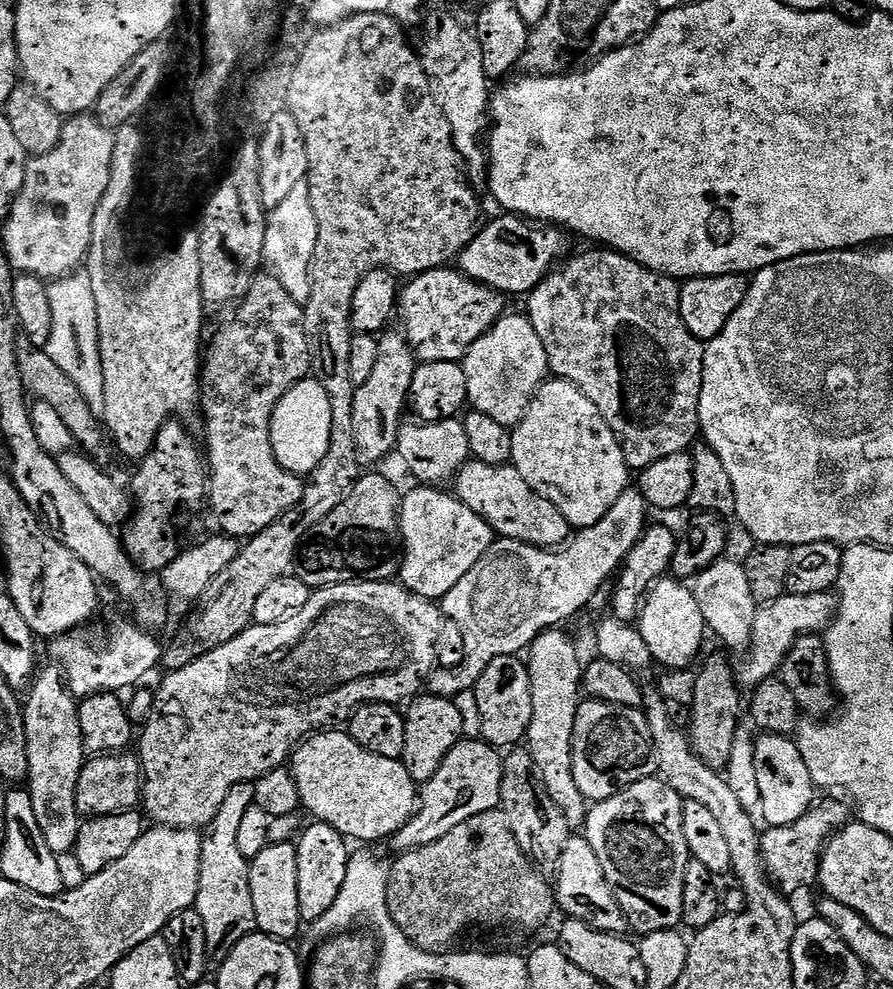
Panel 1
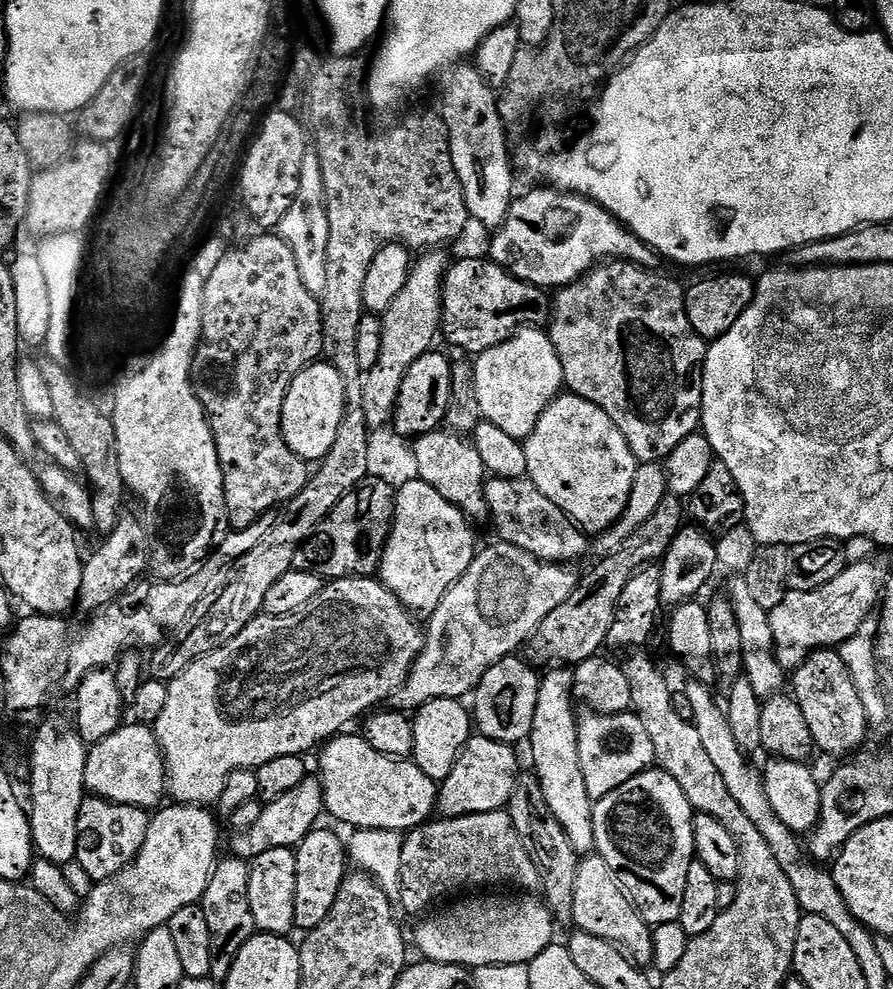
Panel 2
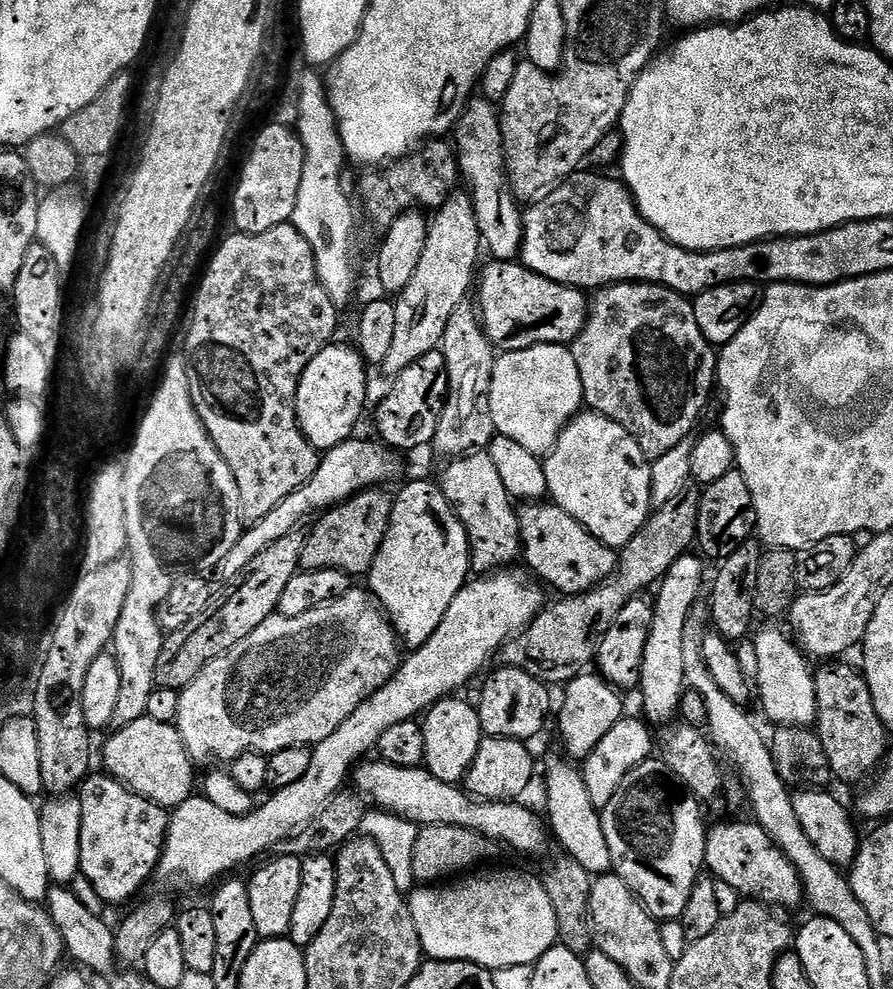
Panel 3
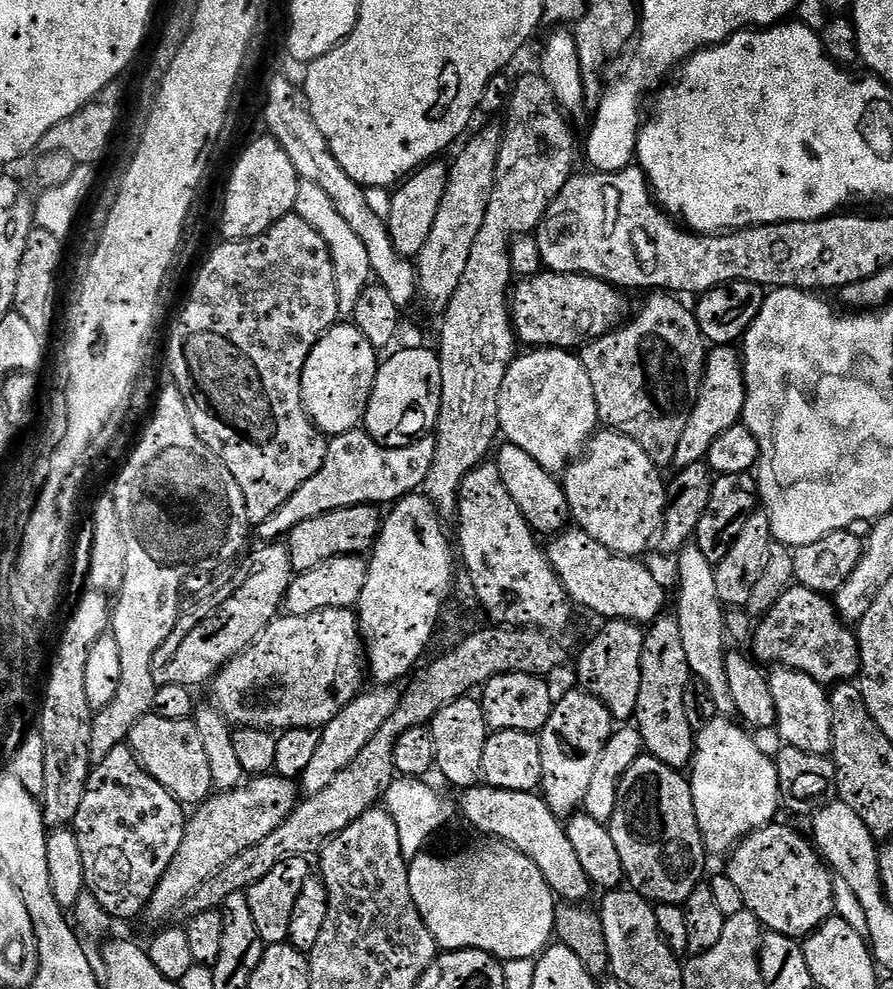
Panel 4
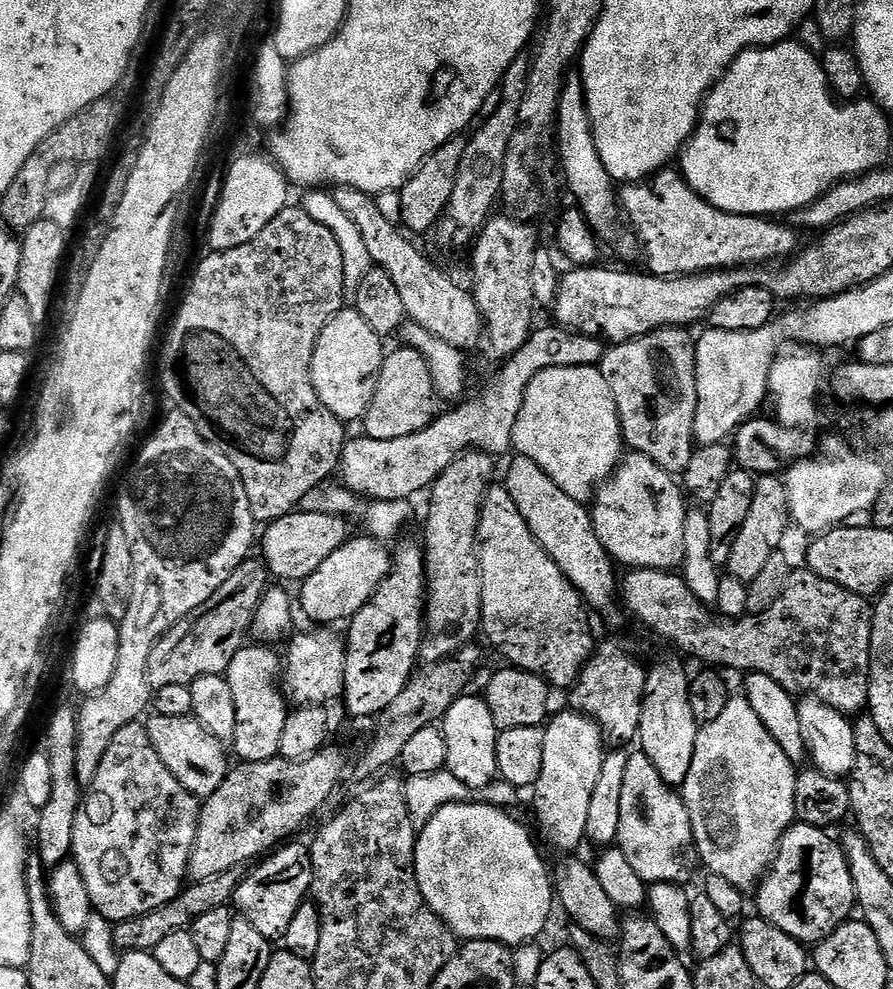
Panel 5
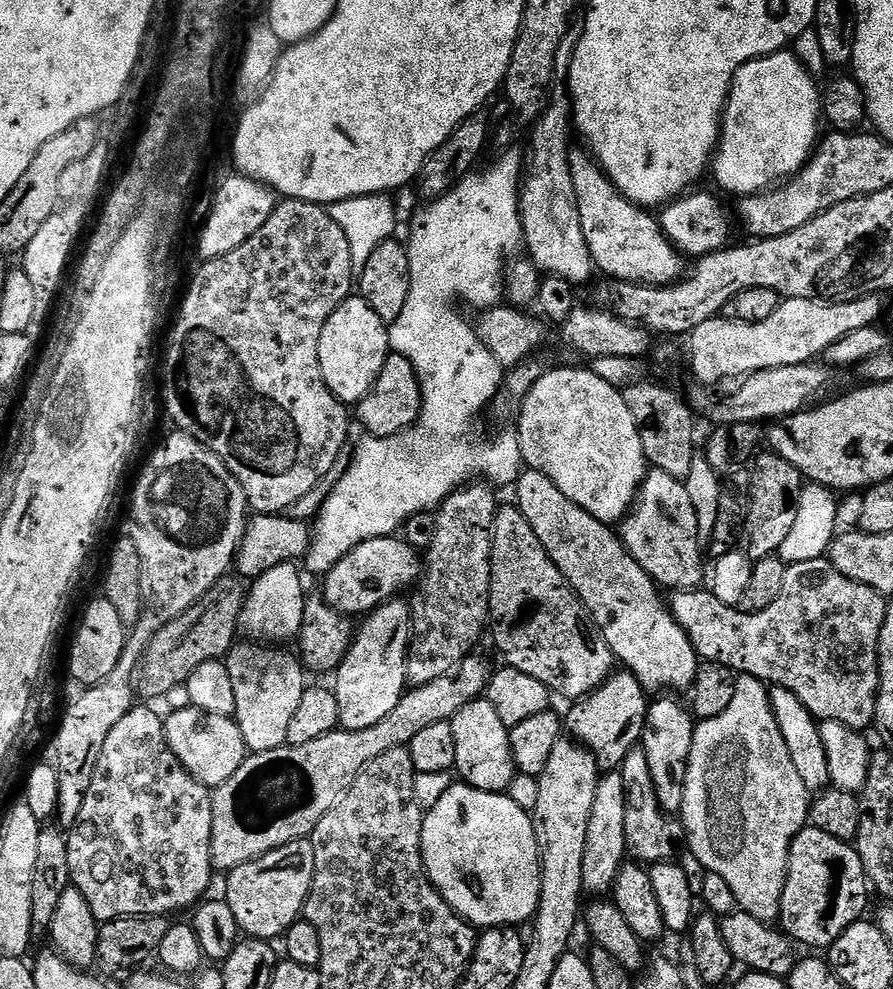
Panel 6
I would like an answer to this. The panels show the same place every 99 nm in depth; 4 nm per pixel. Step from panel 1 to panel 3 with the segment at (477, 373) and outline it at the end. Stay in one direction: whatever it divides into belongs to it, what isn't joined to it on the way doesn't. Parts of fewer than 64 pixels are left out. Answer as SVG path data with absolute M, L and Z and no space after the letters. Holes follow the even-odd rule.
M535 344L529 348L522 350L514 350L513 352L501 351L496 357L496 365L494 366L494 374L490 378L490 418L494 418L494 426L497 433L506 438L514 438L514 442L522 442L522 446L526 446L526 450L530 450L538 457L545 457L552 451L552 447L556 444L556 439L560 437L560 431L568 425L576 416L576 413L585 407L584 391L582 390L582 378L578 378L578 362L574 362L574 354L571 347L563 344Z

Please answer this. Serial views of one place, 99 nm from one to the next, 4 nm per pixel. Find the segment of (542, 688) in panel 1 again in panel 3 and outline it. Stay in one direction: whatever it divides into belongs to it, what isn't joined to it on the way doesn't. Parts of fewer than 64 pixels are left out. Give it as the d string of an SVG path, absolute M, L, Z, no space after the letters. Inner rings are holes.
M557 754L548 760L548 773L544 776L544 788L548 791L548 816L546 812L546 823L550 829L551 835L560 839L563 851L570 858L574 858L574 862L578 862L578 866L582 866L582 870L586 870L594 878L602 876L613 871L612 859L610 858L610 845L606 843L606 830L602 830L602 822L600 821L601 809L594 806L594 802L590 802L590 794L586 790L586 782L584 781L583 771L573 761L565 758L563 755Z

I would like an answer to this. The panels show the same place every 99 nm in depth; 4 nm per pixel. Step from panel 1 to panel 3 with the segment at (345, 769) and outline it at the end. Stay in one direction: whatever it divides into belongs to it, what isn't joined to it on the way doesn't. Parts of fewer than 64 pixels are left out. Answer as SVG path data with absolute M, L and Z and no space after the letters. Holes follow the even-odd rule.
M373 759L373 764L364 762L355 769L355 787L369 801L372 800L377 809L393 812L417 825L453 824L466 826L468 830L480 832L483 836L496 841L497 845L513 848L524 856L540 856L548 848L550 829L536 812L531 812L524 802L510 800L481 800L472 796L463 787L447 784L434 778L427 768L403 768L393 764L385 764L383 760Z

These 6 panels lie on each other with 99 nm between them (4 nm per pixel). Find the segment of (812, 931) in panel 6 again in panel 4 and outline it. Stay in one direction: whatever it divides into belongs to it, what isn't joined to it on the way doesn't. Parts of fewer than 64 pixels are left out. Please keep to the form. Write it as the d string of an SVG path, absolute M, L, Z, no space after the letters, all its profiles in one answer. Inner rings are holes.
M780 823L767 824L741 840L727 857L729 860L726 875L742 893L745 909L754 913L767 931L803 938L818 926L822 926L822 922L829 920L835 913L834 876L815 843L807 835L799 836L794 829Z

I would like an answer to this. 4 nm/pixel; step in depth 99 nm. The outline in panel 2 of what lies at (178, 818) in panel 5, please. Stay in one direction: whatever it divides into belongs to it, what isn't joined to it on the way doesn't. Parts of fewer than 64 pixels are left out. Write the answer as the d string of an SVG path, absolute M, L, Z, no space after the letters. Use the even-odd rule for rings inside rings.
M89 795L78 810L78 846L75 861L93 882L109 880L126 866L142 850L146 842L149 813L138 806L126 806L104 800L100 796Z

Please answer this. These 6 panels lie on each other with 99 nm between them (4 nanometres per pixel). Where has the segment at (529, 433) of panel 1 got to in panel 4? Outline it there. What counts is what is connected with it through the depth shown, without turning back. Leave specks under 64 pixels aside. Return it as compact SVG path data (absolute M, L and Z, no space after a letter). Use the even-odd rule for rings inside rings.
M611 430L597 431L588 441L586 454L579 457L563 473L562 483L568 499L568 511L571 519L590 538L602 542L610 550L623 556L643 557L648 547L653 547L664 526L664 513L668 510L668 490L666 480L660 477L661 469L648 457L646 450L638 446L629 436Z

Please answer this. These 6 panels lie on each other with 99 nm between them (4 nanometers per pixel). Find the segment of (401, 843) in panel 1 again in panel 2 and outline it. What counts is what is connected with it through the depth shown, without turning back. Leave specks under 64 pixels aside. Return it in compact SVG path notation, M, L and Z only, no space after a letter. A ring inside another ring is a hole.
M474 734L466 742L458 762L454 762L454 770L445 780L438 784L438 812L441 817L458 818L466 814L486 814L507 809L510 798L516 789L516 782L522 775L520 760L516 757L517 749L510 744L503 744L485 736Z

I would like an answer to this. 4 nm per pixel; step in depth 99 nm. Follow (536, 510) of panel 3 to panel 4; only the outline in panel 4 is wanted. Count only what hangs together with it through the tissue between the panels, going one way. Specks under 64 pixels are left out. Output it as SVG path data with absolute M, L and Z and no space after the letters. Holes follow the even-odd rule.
M572 526L551 537L546 551L562 586L573 605L589 608L605 621L628 620L647 626L665 611L664 588L640 558L623 556L590 538L580 527Z

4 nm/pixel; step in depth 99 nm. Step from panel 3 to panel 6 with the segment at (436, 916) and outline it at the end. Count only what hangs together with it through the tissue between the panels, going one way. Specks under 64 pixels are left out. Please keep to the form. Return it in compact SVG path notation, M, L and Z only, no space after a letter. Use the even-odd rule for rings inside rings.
M453 782L450 790L438 798L438 802L424 812L424 825L422 826L422 858L424 868L432 885L442 894L442 898L456 911L456 915L467 920L473 928L483 930L485 928L506 928L520 926L523 920L531 921L536 914L536 908L540 904L540 847L536 841L536 831L532 825L532 817L518 802L514 802L503 792L487 792L472 788L463 782Z

